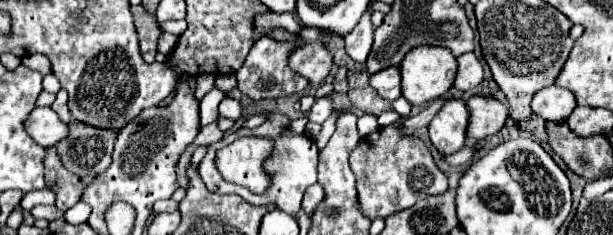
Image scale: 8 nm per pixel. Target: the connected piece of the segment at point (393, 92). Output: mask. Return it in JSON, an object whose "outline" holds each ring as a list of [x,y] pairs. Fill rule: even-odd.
{"outline":[[[392,66],[392,68],[384,68],[376,74],[370,76],[370,86],[378,92],[380,98],[394,102],[396,98],[400,98],[400,68]]]}

